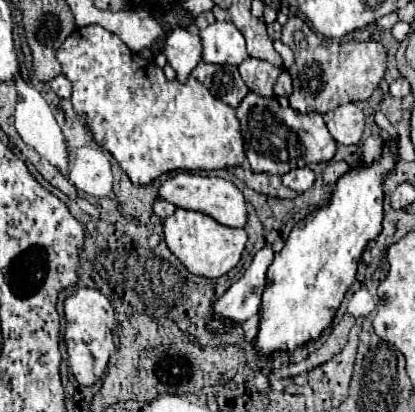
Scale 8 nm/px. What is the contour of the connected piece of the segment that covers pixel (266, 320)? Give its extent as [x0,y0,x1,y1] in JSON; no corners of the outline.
[254,140,398,358]

